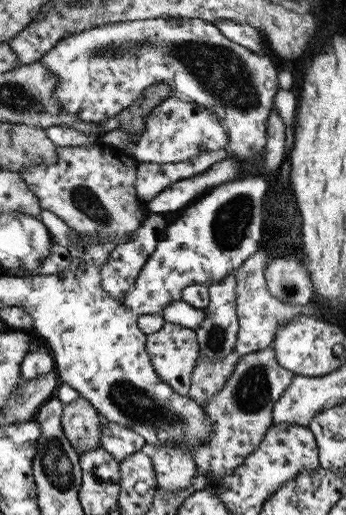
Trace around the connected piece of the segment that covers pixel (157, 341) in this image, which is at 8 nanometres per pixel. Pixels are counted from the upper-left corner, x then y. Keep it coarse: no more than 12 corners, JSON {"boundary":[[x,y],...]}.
{"boundary":[[164,322],[148,334],[153,367],[182,396],[201,356],[194,329]]}

